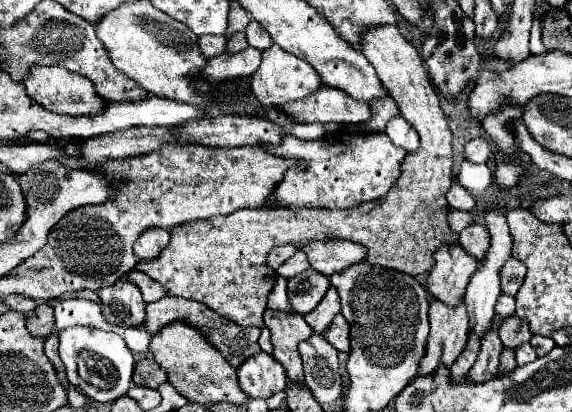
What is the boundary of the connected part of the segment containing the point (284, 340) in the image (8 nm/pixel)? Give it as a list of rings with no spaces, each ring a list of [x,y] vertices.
[[[266,310],[264,324],[272,332],[272,356],[286,368],[290,382],[302,382],[304,374],[298,342],[310,338],[312,328],[300,314],[278,314],[276,310]]]

